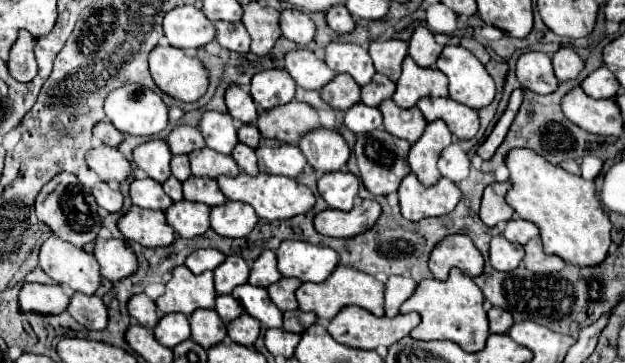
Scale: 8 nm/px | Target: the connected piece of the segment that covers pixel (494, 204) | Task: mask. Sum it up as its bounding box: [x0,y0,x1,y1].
[479,181,513,227]

